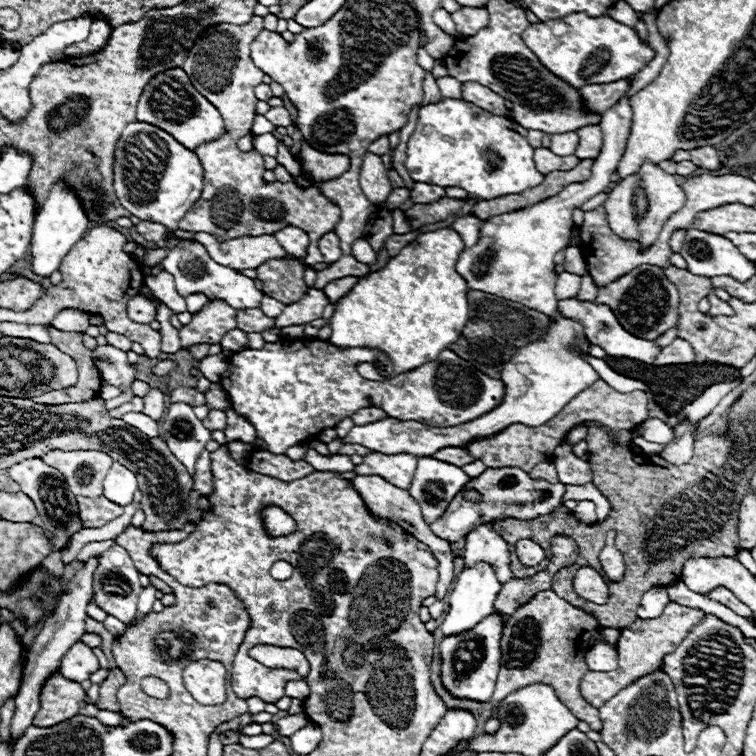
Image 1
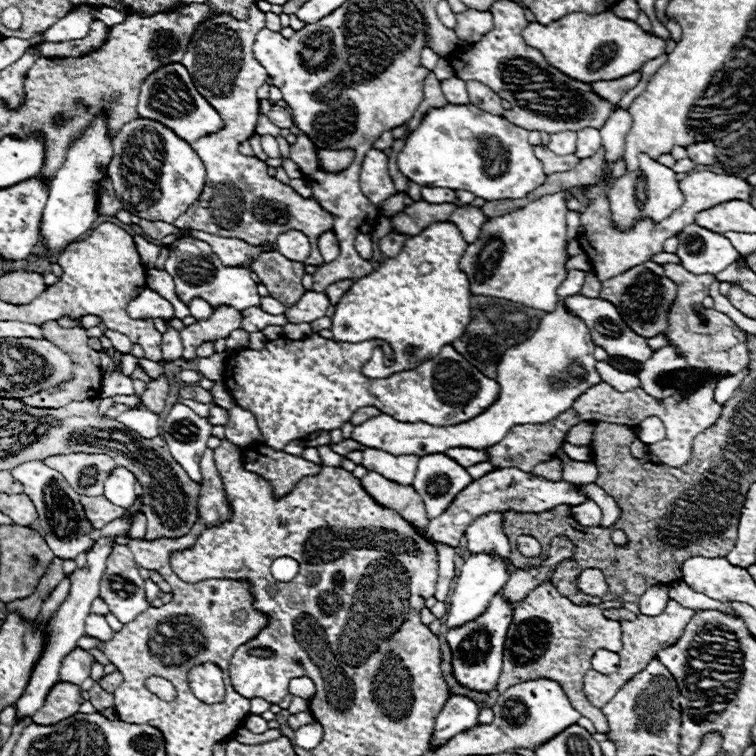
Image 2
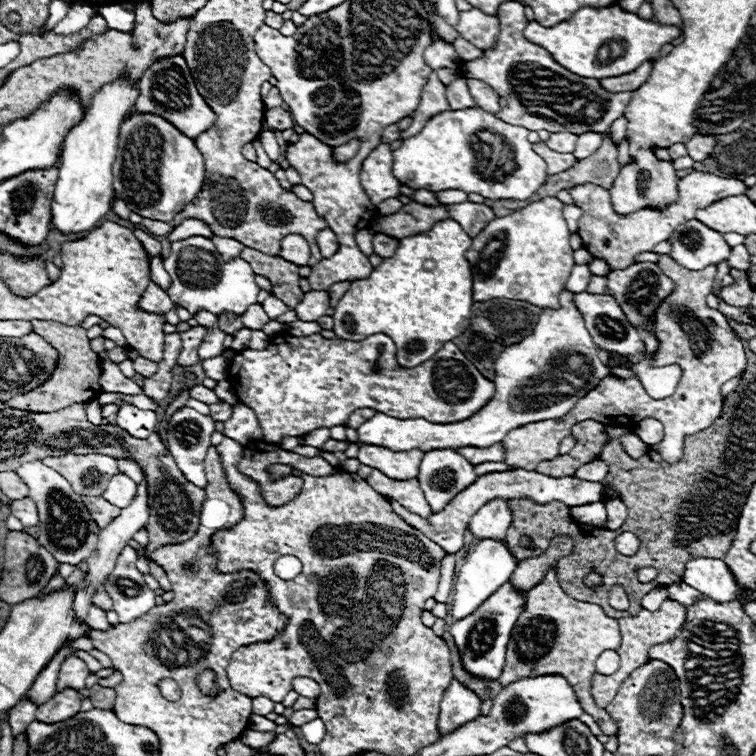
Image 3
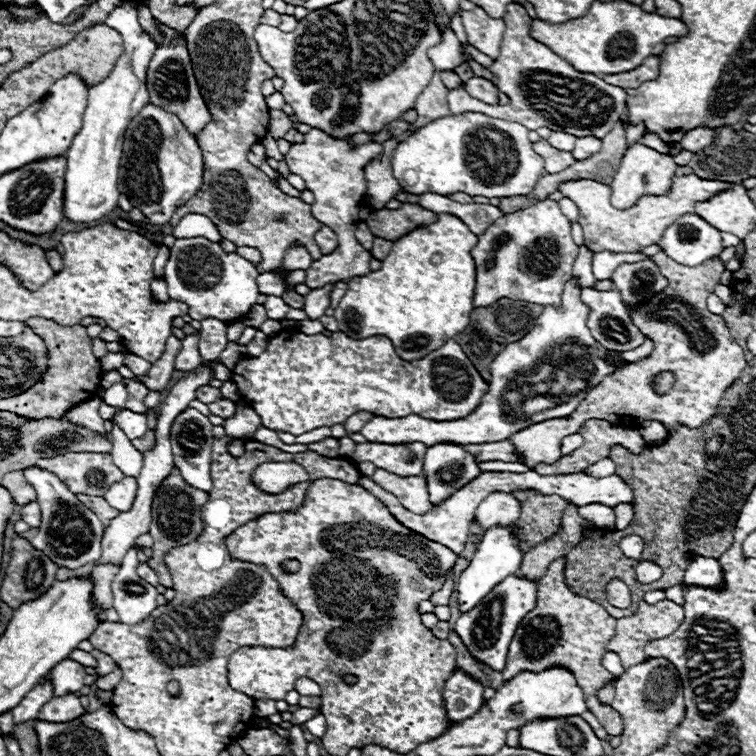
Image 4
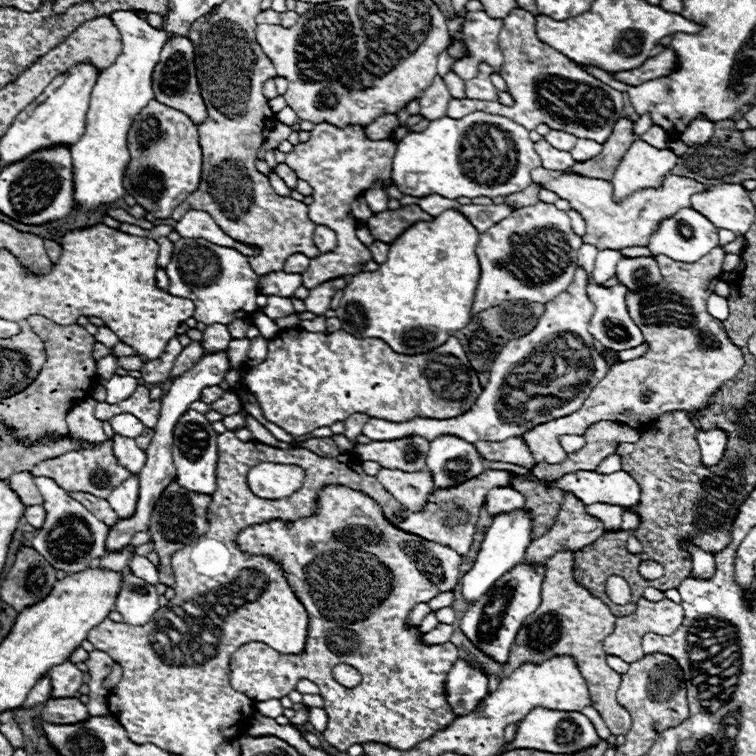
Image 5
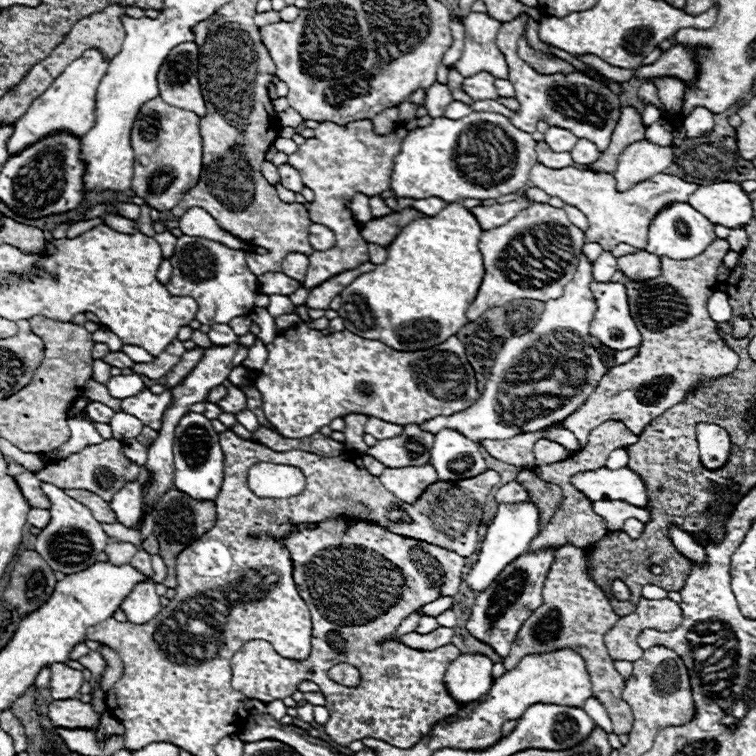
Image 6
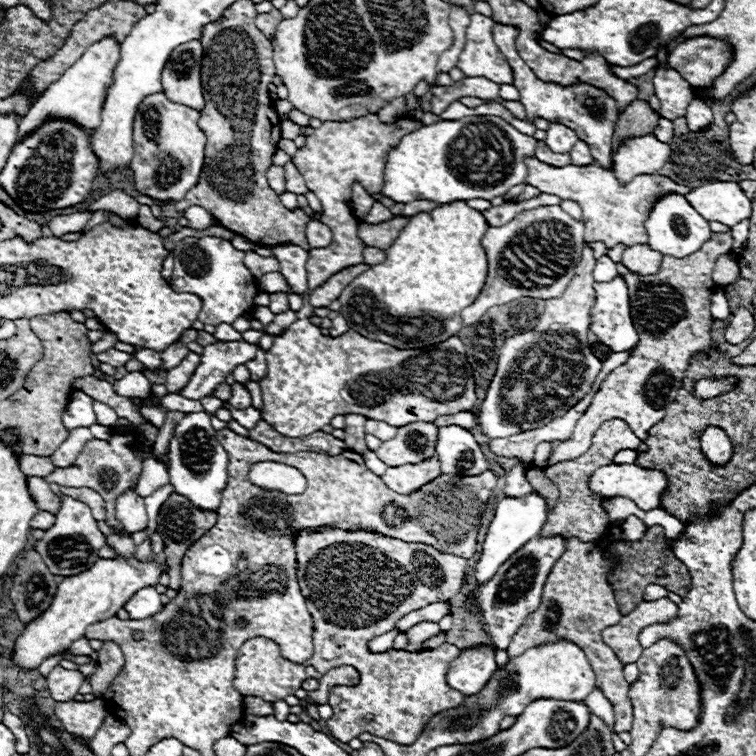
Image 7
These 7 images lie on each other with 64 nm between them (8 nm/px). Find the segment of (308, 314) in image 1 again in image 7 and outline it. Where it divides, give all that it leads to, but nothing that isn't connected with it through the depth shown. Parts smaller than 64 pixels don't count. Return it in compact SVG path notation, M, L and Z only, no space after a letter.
M358 264L358 266L350 266L344 268L342 272L334 274L330 280L326 280L322 286L310 290L310 304L314 308L322 308L322 306L330 306L332 300L336 300L340 296L340 292L344 290L346 284L350 284L356 276L360 276L362 272L366 272L370 266L368 264Z

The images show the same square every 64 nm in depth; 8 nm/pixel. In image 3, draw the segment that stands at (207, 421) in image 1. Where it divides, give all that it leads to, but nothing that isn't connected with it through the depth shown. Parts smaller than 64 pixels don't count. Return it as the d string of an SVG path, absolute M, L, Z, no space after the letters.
M216 402L216 404L210 406L210 418L212 418L212 420L216 420L216 422L226 422L230 416L232 416L232 408L228 408L228 404Z

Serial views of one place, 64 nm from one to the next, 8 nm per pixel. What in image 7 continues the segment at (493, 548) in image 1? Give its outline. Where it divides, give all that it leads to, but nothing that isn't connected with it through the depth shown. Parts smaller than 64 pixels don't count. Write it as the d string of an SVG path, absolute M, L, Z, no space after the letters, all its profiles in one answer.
M516 464L506 478L506 486L504 486L504 496L528 496L532 492L532 486L528 484L528 480L524 478L524 474L532 468L532 464Z

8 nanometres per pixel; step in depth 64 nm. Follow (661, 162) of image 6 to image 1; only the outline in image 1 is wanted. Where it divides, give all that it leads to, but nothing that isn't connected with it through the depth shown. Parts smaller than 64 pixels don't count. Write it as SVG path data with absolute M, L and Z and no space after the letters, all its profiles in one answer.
M644 160L640 172L620 180L618 186L608 192L608 200L602 206L608 216L608 226L618 238L638 240L642 248L648 248L658 238L664 222L684 206L684 200L684 190L676 184L674 176Z

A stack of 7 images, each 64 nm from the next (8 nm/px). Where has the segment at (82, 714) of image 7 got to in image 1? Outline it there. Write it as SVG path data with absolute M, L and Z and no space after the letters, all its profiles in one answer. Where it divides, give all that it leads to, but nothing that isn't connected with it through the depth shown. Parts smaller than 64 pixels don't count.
M58 670L42 686L40 710L34 716L32 724L38 728L50 728L64 720L70 720L78 716L84 698L86 692L82 690L82 686L78 682L64 678Z

